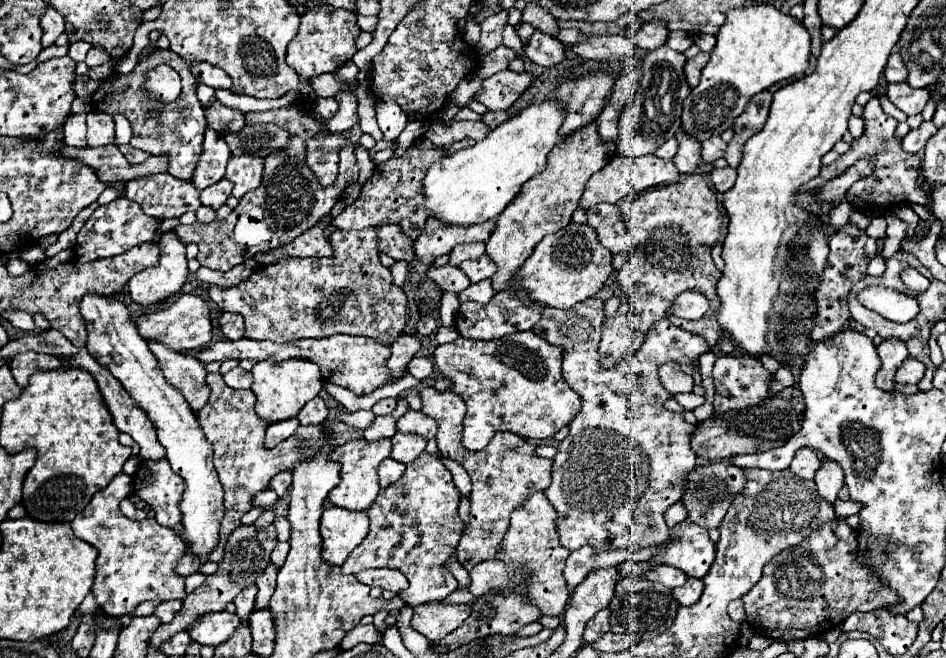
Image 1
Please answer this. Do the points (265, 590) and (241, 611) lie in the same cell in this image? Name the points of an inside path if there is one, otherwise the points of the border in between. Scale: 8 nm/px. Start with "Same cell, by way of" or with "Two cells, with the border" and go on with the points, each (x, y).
Two cells, with the border (255, 610), (254, 607), (256, 604), (256, 595), (258, 594), (258, 588), (256, 587), (256, 584)

